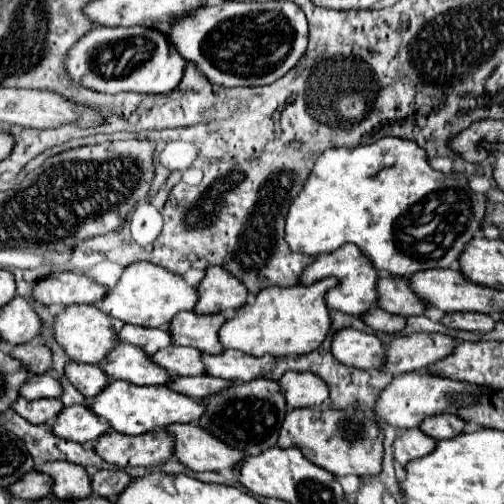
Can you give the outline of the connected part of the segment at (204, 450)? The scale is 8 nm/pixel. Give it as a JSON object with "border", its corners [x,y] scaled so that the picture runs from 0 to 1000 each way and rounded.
{"border":[[[343,841],[331,853],[347,861],[347,905],[387,937],[466,929],[486,909],[478,893],[458,893],[458,885],[435,877],[435,869],[411,861],[399,845]]]}

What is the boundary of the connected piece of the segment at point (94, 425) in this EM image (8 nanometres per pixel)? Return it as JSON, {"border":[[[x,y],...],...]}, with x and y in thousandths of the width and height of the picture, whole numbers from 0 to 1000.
{"border":[[[165,802],[125,810],[113,825],[113,837],[105,841],[105,857],[113,865],[161,881],[185,877],[216,849],[220,845],[212,845],[212,837],[196,837],[196,829],[188,829],[188,821],[181,821],[181,813],[173,813],[173,806]]]}

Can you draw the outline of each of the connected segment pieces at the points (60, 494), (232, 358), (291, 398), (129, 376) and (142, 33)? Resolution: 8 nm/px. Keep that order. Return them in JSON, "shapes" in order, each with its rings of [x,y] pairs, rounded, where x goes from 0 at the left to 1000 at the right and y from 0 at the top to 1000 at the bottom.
{"shapes":[[[[93,917],[89,925],[69,925],[69,933],[81,933],[97,940],[109,956],[105,976],[121,992],[153,992],[173,988],[185,980],[181,972],[181,940],[145,917]]],[[[446,694],[442,702],[419,706],[403,702],[403,722],[411,730],[411,742],[462,754],[462,758],[498,758],[522,742],[526,730],[538,730],[550,718],[546,706],[526,702],[522,710],[498,710],[494,702],[470,698],[470,694]]],[[[565,738],[554,754],[565,794],[581,810],[633,806],[649,786],[649,762],[617,738]]],[[[236,683],[228,694],[196,722],[200,734],[224,754],[256,754],[268,762],[331,762],[343,754],[339,742],[315,734],[296,706],[276,694],[276,687]]],[[[188,52],[133,103],[129,131],[133,147],[153,167],[177,179],[196,179],[204,187],[236,187],[236,183],[331,187],[347,179],[351,167],[359,163],[367,119],[343,99],[335,79],[304,56]]]]}

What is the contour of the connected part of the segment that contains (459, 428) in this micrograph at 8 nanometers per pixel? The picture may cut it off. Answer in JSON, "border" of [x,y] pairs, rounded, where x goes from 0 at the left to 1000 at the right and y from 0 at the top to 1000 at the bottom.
{"border":[[[871,821],[871,825],[843,829],[831,849],[859,873],[895,873],[895,869],[919,861],[923,837],[919,837],[919,829],[911,829],[903,821]]]}

